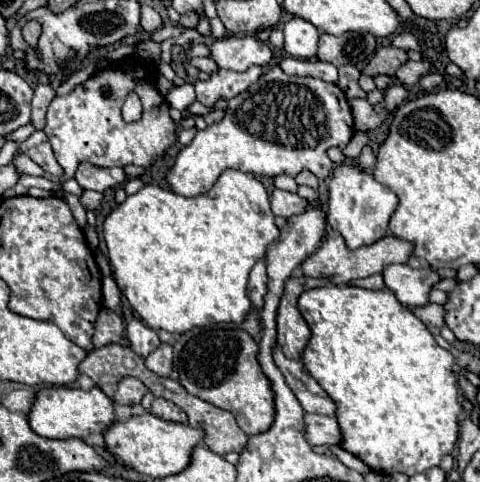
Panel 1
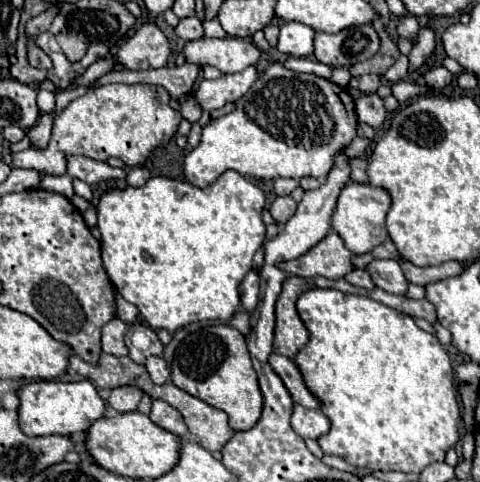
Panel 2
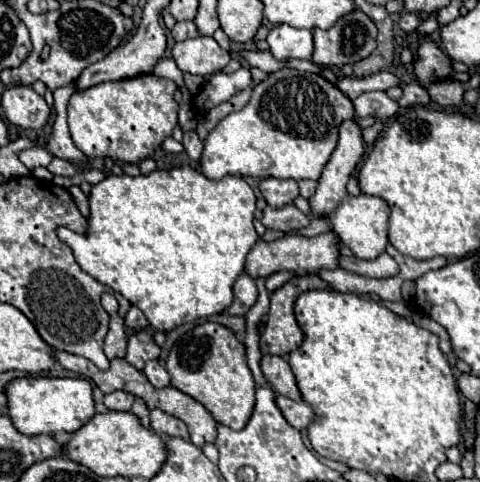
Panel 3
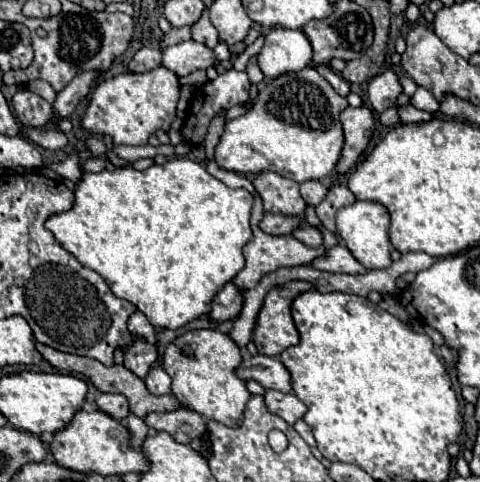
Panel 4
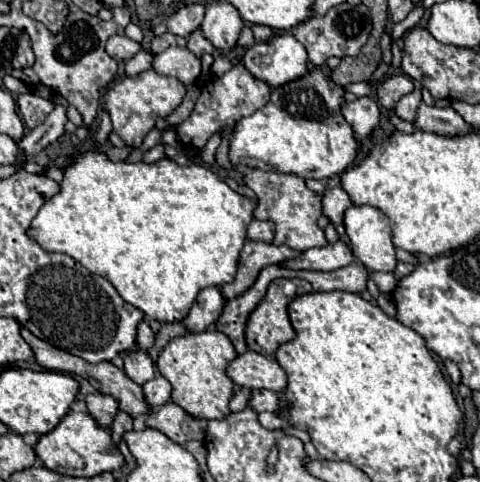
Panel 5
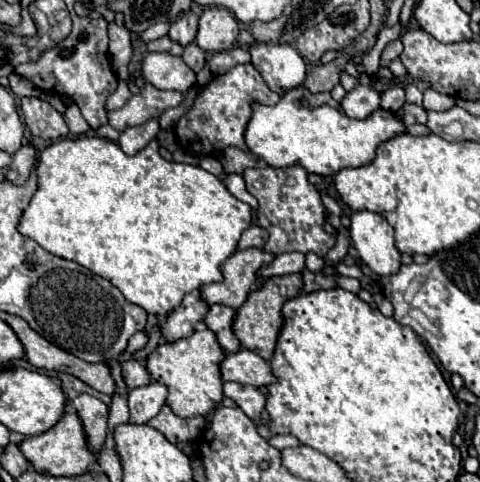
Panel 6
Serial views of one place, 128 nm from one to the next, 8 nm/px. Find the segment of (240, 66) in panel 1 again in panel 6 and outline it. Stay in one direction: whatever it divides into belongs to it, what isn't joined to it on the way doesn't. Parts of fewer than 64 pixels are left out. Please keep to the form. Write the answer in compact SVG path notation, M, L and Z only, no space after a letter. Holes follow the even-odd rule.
M150 52L142 62L142 80L158 90L186 92L196 84L196 74L180 56Z

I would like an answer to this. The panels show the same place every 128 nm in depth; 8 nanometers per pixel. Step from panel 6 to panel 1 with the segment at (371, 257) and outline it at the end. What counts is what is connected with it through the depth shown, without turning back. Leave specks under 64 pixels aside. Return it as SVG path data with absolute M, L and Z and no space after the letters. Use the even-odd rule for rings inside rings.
M338 166L328 178L328 212L326 220L332 228L336 228L346 240L348 248L356 250L360 246L374 244L384 238L388 232L388 220L398 206L398 196L384 184L376 182L372 174L360 170L358 166Z

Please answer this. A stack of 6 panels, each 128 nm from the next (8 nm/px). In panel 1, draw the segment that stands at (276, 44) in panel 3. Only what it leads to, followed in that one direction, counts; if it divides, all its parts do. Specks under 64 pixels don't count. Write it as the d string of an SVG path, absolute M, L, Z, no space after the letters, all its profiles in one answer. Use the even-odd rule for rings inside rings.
M290 18L284 24L284 50L294 58L312 58L316 56L318 48L318 30L302 20L302 18Z

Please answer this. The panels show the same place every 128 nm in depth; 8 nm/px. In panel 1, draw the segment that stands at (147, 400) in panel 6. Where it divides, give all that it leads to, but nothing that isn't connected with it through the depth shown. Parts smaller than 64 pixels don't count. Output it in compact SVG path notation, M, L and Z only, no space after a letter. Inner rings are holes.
M162 344L146 358L146 368L156 376L168 376L172 372L172 348L170 344Z

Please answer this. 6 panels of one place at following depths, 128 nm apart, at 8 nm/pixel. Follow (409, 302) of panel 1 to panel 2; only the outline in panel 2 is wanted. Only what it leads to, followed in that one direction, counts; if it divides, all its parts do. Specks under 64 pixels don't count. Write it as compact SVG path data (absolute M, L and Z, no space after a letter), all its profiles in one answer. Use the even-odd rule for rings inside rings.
M374 258L368 266L366 266L366 272L372 276L372 282L390 292L390 294L400 294L404 296L406 294L406 288L408 288L408 280L404 278L402 274L402 268L396 260L382 260L382 258Z

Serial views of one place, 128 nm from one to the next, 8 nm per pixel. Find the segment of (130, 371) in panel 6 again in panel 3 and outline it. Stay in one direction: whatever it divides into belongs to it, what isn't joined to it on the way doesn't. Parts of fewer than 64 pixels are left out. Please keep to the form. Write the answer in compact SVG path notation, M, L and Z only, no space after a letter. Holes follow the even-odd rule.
M130 334L128 338L128 354L126 362L130 362L136 370L144 370L144 364L148 360L156 360L160 354L160 348L152 342L148 334Z

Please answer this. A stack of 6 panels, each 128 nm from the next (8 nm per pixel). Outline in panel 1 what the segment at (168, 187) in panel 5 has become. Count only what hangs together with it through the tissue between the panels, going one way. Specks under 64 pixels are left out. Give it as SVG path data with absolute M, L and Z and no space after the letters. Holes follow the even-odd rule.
M224 170L218 178L218 182L212 186L210 192L200 194L196 198L186 198L180 196L168 188L160 188L156 184L148 184L144 188L140 188L136 194L128 196L126 202L118 204L104 220L104 240L108 246L108 258L110 264L114 268L114 278L116 284L120 286L122 294L126 296L126 300L130 302L130 306L140 314L140 318L154 330L168 330L172 334L182 334L186 330L192 330L194 326L208 326L208 324L218 324L218 322L234 322L240 324L244 320L244 316L250 310L250 300L246 296L246 282L248 282L248 274L250 268L264 256L266 246L270 242L274 242L278 238L280 230L274 224L274 214L270 210L270 200L268 200L268 192L262 186L262 182L258 182L254 176L244 174L240 170Z

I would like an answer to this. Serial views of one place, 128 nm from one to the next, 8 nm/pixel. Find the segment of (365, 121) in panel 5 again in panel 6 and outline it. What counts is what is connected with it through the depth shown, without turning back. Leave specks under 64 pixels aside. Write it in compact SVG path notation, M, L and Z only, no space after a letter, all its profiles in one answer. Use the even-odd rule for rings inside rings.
M368 74L358 76L358 86L346 92L344 100L340 102L342 110L350 118L366 118L370 116L376 108L380 108L380 92L374 90L374 80Z

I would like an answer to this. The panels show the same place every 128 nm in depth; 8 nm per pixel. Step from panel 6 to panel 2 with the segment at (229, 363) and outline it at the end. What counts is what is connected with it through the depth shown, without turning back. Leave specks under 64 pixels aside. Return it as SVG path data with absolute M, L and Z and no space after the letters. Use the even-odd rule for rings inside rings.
M270 354L268 362L270 362L272 370L280 376L280 380L284 382L284 386L288 388L288 392L290 392L290 396L292 396L292 400L296 404L302 404L304 408L318 408L320 406L320 402L306 388L300 370L296 368L296 364L288 356Z

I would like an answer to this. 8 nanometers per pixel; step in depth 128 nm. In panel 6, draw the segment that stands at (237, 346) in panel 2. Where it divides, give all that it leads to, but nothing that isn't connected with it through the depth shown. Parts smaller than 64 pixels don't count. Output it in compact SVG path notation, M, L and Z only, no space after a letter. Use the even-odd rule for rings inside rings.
M196 330L192 336L176 340L176 342L162 342L158 348L146 358L148 374L154 382L160 382L168 388L166 404L176 412L176 416L192 418L192 416L206 416L212 414L214 408L220 404L222 396L222 378L220 378L220 362L224 360L224 350L218 346L214 332L210 330Z

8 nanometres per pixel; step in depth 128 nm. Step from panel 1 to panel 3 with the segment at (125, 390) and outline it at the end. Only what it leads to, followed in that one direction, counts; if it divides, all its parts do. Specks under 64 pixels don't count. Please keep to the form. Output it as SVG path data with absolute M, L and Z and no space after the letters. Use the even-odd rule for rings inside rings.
M112 392L104 396L104 404L108 410L118 410L118 412L128 412L134 402L134 396L128 392Z

